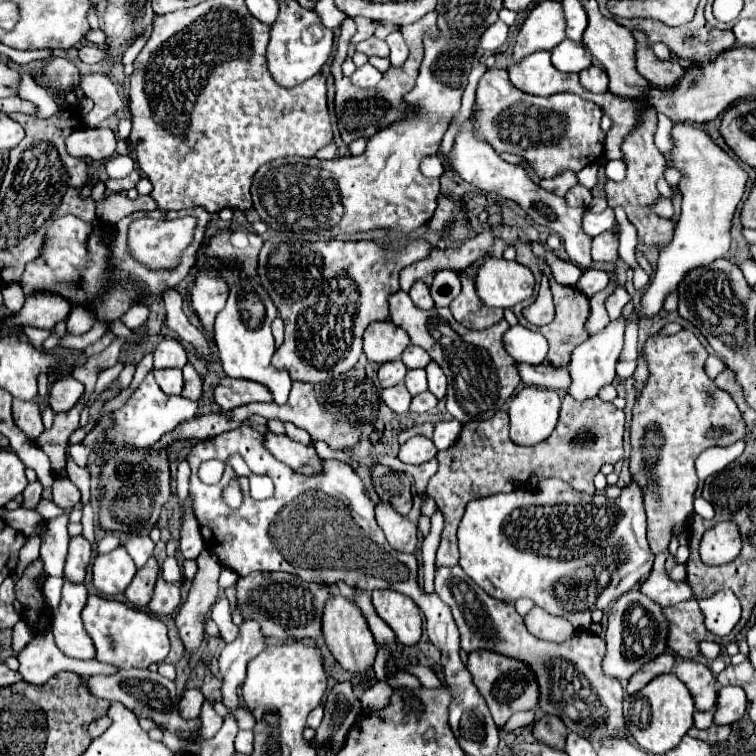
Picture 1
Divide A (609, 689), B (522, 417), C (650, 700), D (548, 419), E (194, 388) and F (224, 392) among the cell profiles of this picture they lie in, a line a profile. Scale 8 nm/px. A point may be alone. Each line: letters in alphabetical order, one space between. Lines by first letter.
A
B D
C
E
F

